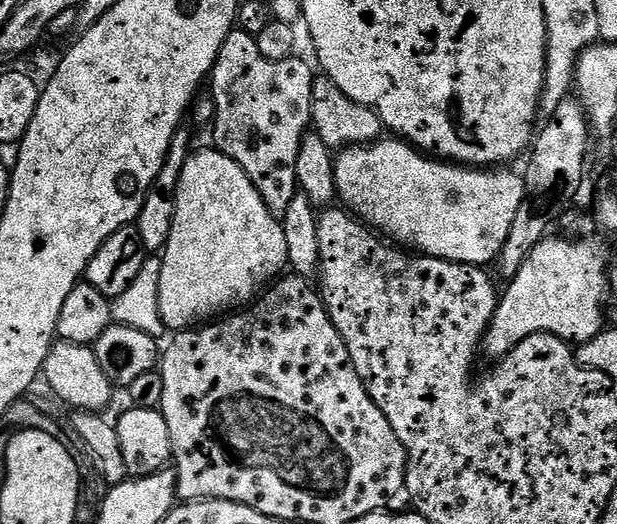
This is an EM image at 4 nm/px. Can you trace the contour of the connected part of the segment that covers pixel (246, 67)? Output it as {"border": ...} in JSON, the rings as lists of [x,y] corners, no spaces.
{"border":[[[233,28],[226,36],[222,48],[212,66],[210,101],[214,117],[210,123],[215,149],[225,154],[254,184],[258,196],[262,196],[262,204],[276,218],[286,216],[286,210],[294,196],[298,193],[296,184],[296,161],[304,135],[309,133],[312,125],[310,116],[310,92],[314,71],[300,59],[293,56],[286,60],[266,60],[262,52],[258,52],[255,37],[239,28]]]}

